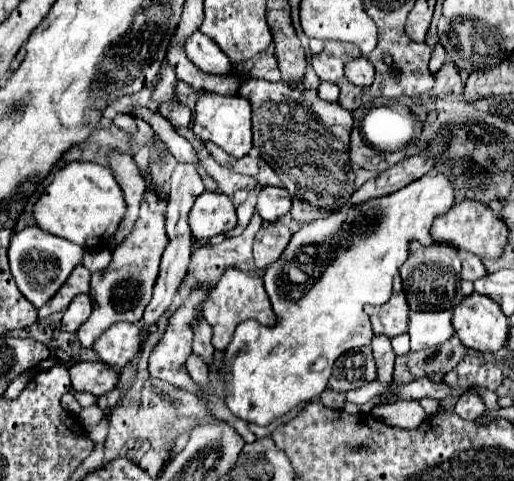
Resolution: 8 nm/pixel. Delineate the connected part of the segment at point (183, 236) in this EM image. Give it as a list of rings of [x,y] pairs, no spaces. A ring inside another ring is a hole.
[[[180,162],[176,164],[174,172],[172,172],[172,178],[170,178],[170,202],[168,202],[168,208],[166,208],[166,234],[168,234],[168,246],[164,250],[164,256],[162,256],[162,264],[160,264],[160,274],[158,274],[158,280],[156,280],[156,286],[154,286],[154,296],[150,300],[150,304],[146,306],[144,310],[144,318],[142,318],[142,324],[144,326],[150,326],[150,324],[156,324],[156,320],[160,318],[160,314],[170,306],[172,298],[174,298],[174,292],[182,280],[182,276],[186,274],[186,268],[188,268],[188,260],[190,260],[190,252],[192,252],[192,234],[190,234],[190,226],[188,226],[188,212],[192,208],[192,204],[196,202],[196,198],[204,192],[204,182],[196,170],[194,164],[186,164],[186,162]]]

